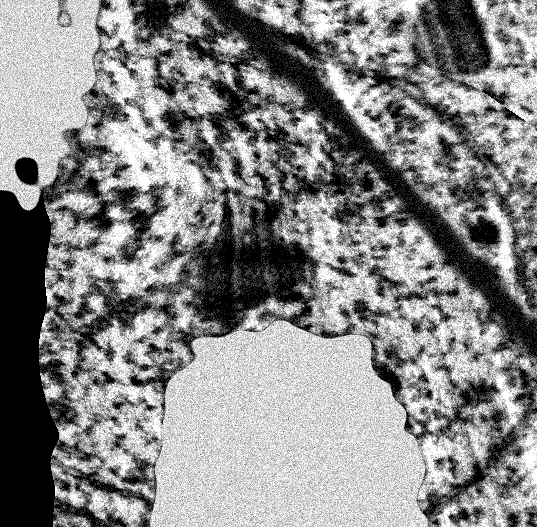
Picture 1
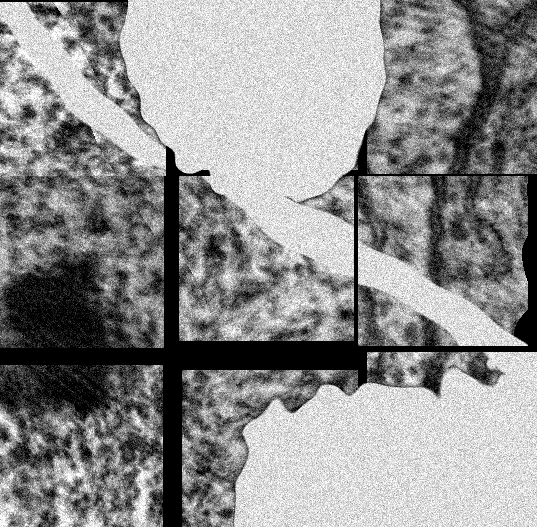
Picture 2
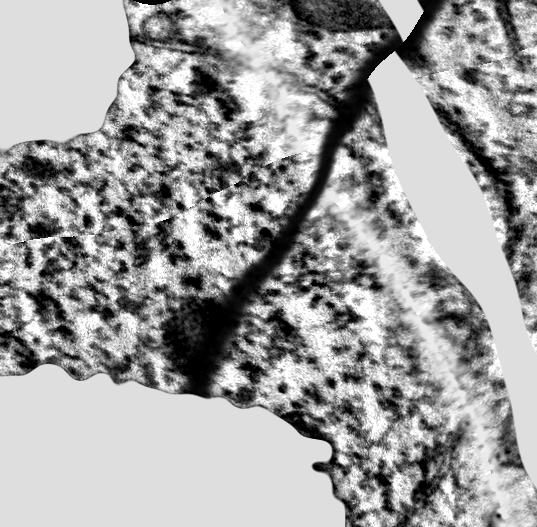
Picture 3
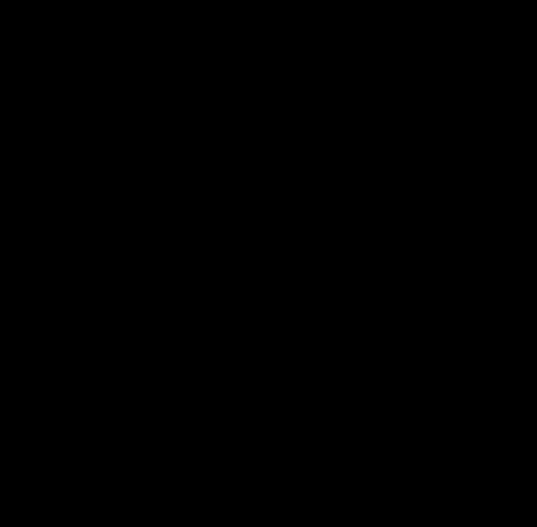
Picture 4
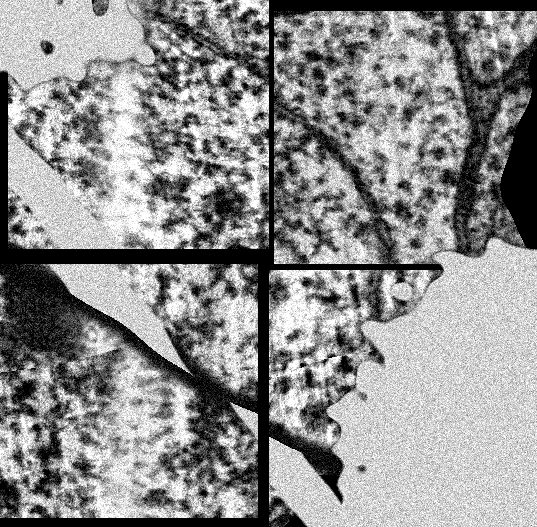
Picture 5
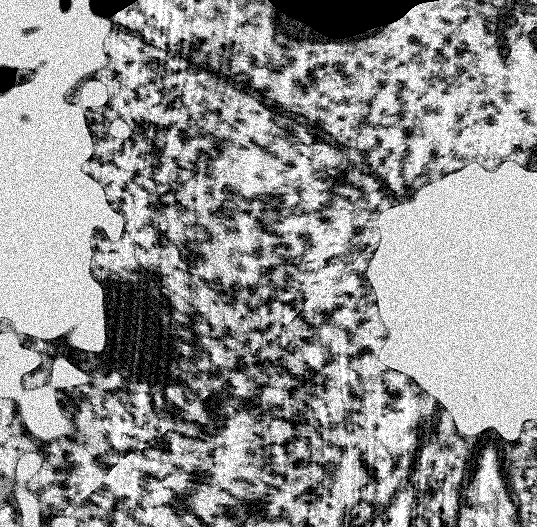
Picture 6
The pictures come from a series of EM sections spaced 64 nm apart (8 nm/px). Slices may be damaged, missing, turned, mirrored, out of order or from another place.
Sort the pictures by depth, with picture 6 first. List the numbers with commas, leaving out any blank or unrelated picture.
6, 2, 5, 3, 1

